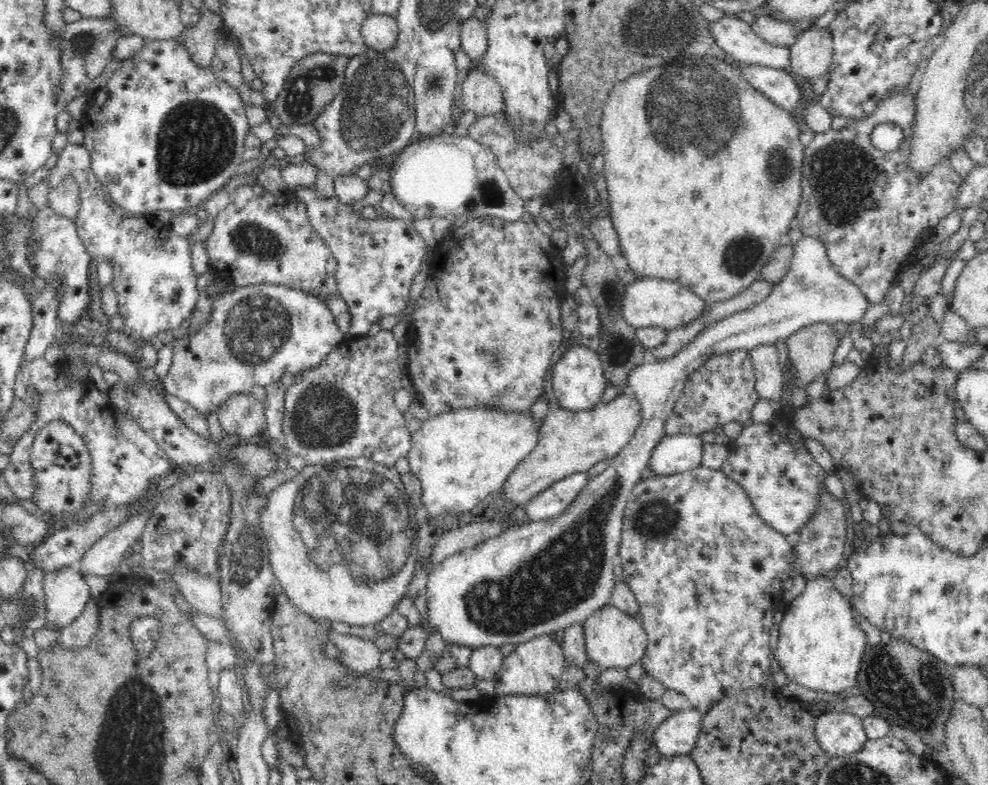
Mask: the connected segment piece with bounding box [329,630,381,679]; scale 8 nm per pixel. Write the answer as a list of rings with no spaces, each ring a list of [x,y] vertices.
[[[330,630],[329,638],[341,652],[338,661],[342,661],[354,676],[367,679],[369,672],[381,664],[381,650],[374,639],[340,634],[334,630]]]

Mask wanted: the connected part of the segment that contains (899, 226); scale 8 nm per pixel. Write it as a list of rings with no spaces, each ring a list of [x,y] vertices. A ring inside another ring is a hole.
[[[916,79],[906,89],[890,92],[870,116],[851,120],[846,127],[816,133],[806,146],[801,166],[802,198],[796,220],[803,236],[814,237],[826,247],[827,255],[839,273],[856,285],[872,304],[881,302],[885,292],[896,286],[901,272],[906,270],[908,256],[916,248],[931,240],[936,225],[956,210],[955,200],[960,185],[964,182],[948,160],[938,162],[926,176],[917,176],[907,166],[912,146],[911,128],[915,119]],[[892,123],[902,128],[905,139],[898,150],[883,152],[871,144],[871,135],[878,124]]]

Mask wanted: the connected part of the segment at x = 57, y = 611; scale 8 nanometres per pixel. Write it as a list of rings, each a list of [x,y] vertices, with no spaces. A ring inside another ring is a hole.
[[[75,568],[45,574],[43,578],[46,629],[60,631],[80,617],[92,598],[86,577]]]

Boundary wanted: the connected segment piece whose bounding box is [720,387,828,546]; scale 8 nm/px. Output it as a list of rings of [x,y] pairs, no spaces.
[[[783,387],[782,408],[773,418],[766,423],[748,423],[738,437],[731,440],[720,469],[734,483],[742,486],[762,521],[787,536],[788,543],[794,546],[804,535],[804,524],[814,516],[818,502],[822,500],[820,492],[826,490],[828,472],[813,459],[806,448],[805,436],[795,428],[795,408],[789,404],[791,395],[787,395]]]

